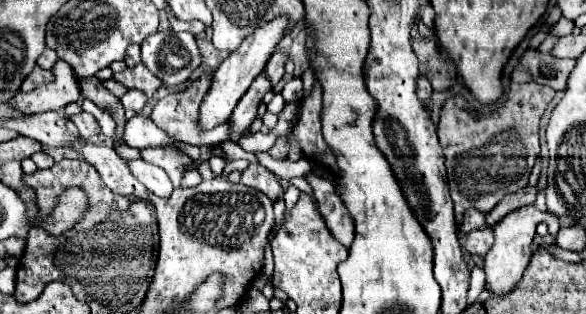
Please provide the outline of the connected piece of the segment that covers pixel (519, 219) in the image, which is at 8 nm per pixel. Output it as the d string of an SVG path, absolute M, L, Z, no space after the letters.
M523 206L521 210L515 210L511 214L507 214L501 222L497 222L493 226L495 244L483 258L483 270L487 274L485 290L493 292L495 296L505 296L505 294L509 294L511 290L517 288L517 284L521 282L521 278L525 274L525 268L529 264L531 242L533 242L533 236L535 236L535 226L539 222L543 222L543 220L547 222L549 233L555 236L561 228L557 216L551 216L549 212L539 212L535 206Z

